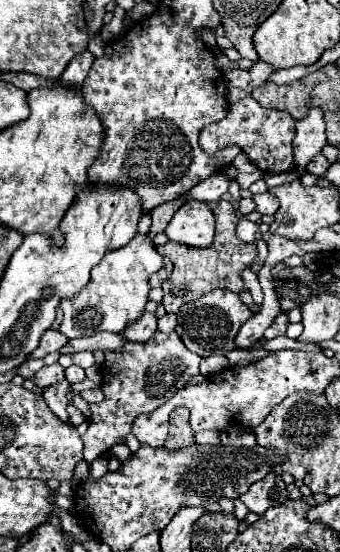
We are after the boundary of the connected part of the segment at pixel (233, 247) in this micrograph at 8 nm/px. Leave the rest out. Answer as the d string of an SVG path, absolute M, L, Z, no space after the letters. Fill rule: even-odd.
M219 201L213 207L215 215L215 239L209 247L185 247L181 243L167 241L165 245L157 245L157 251L167 255L173 263L173 273L167 281L163 281L163 305L167 313L179 313L185 303L199 299L199 295L211 293L215 289L229 289L233 293L241 293L245 283L241 279L243 269L251 267L257 261L257 247L253 243L243 243L235 235L235 225L239 217L229 201Z

